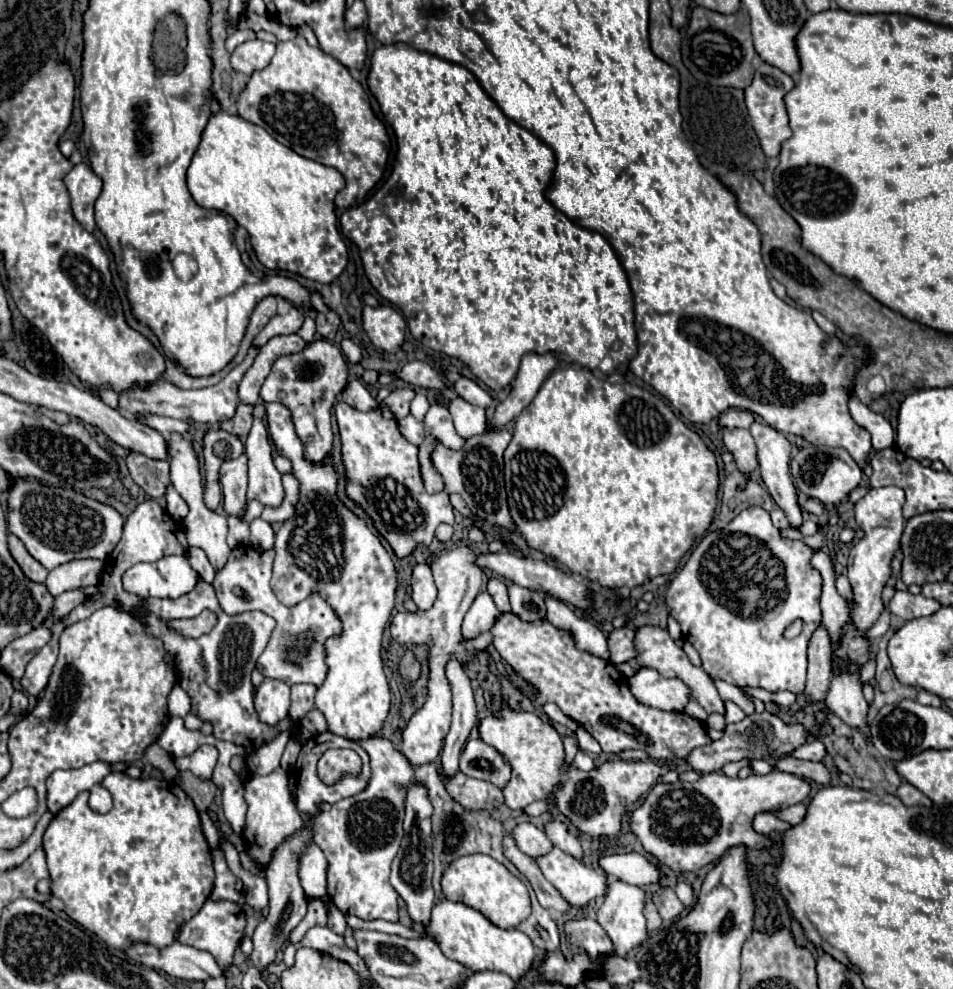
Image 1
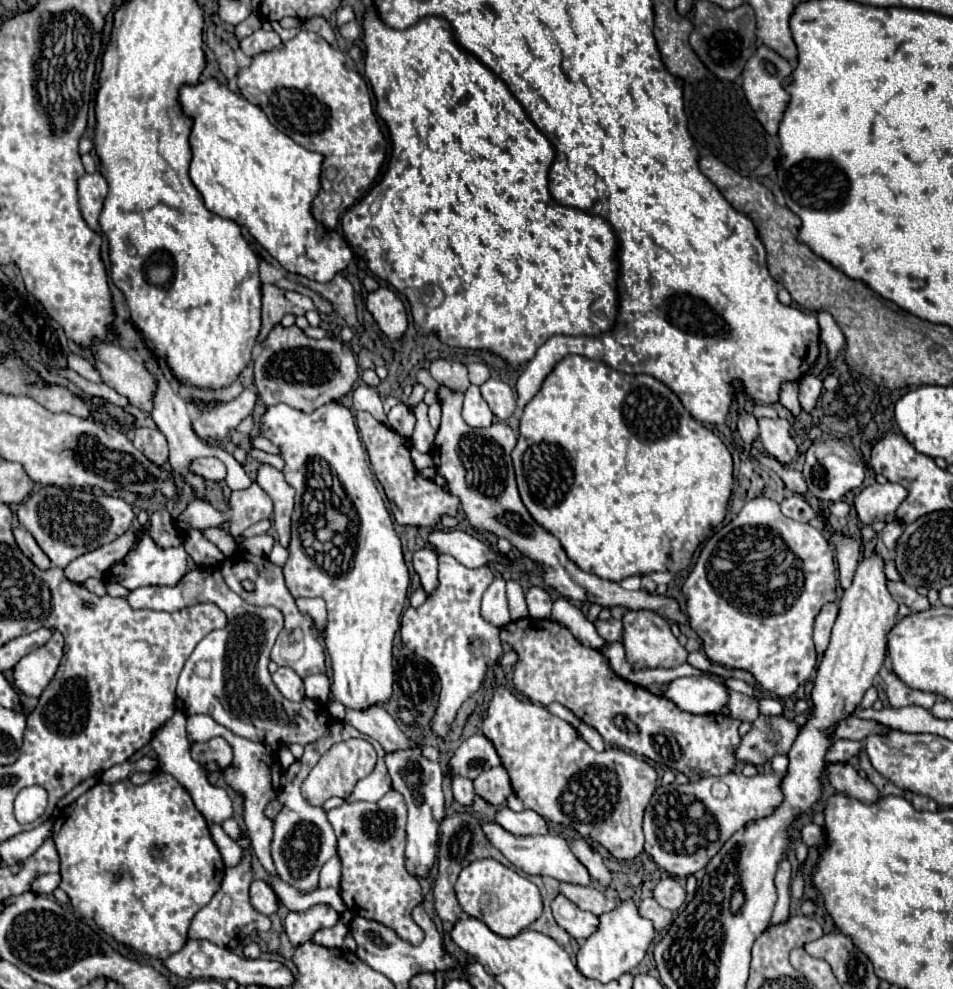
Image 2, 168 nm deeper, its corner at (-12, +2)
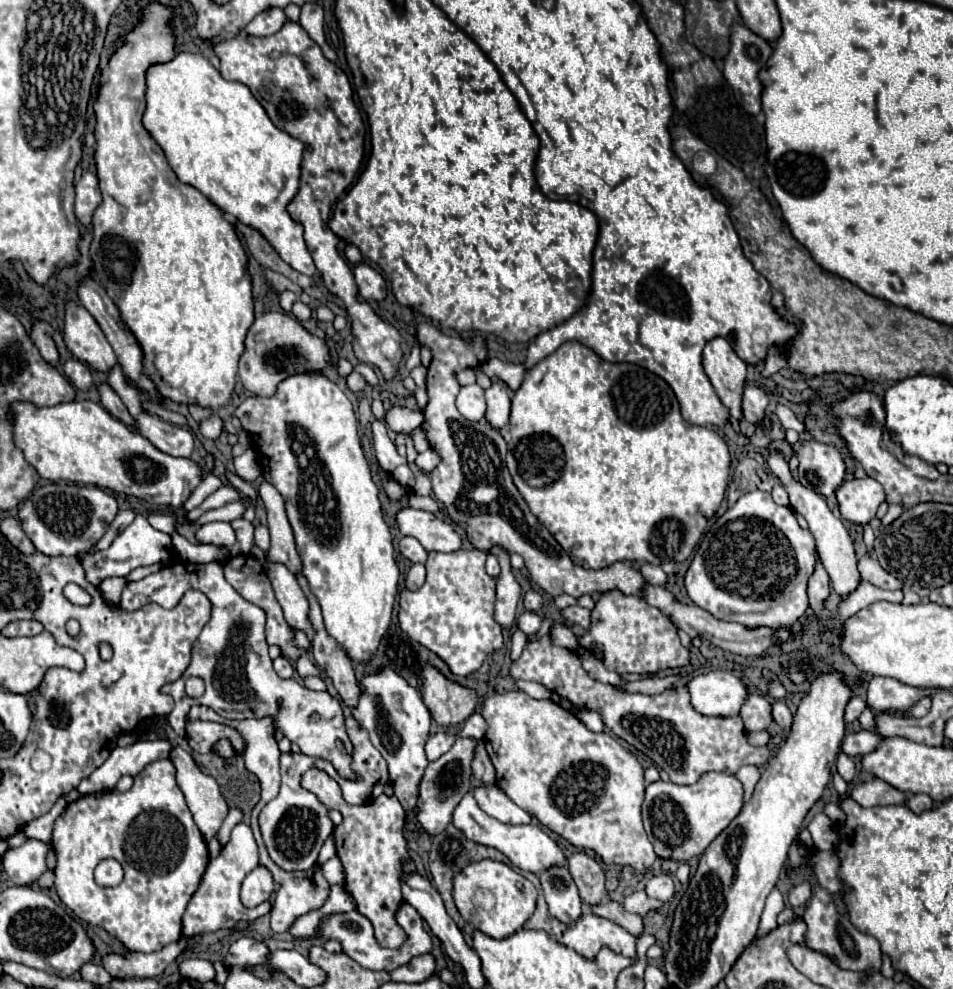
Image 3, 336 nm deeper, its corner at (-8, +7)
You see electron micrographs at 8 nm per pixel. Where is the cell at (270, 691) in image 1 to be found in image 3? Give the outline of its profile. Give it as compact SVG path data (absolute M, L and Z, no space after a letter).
M278 656L276 660L274 660L274 670L276 670L276 674L280 676L280 678L292 678L292 664L290 664L290 660L288 658L284 658L284 656Z

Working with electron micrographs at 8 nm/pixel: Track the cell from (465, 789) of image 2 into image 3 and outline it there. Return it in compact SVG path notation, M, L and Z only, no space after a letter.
M472 792L464 794L464 798L458 802L458 806L454 810L454 826L458 830L462 830L468 840L500 850L514 866L518 866L524 872L538 874L538 872L544 872L544 870L548 870L552 866L564 866L566 864L566 856L564 856L562 848L558 846L558 842L552 840L536 822L526 824L526 826L502 824L496 818L492 818L486 812L480 810L480 806L476 804Z

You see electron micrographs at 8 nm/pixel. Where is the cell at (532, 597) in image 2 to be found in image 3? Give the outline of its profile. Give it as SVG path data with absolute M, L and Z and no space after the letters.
M528 590L524 594L524 606L526 606L526 610L540 612L542 610L542 596L536 590Z

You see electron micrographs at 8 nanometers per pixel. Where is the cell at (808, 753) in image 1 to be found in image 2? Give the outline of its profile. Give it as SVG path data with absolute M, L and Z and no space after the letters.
M836 739L826 755L828 763L846 763L852 757L856 757L862 749L862 741L850 741L850 739Z

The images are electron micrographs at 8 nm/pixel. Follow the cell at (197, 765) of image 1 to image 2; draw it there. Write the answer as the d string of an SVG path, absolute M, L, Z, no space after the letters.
M212 737L206 743L194 743L192 757L202 765L208 761L216 761L220 765L220 769L226 769L232 763L232 747L228 745L226 739Z

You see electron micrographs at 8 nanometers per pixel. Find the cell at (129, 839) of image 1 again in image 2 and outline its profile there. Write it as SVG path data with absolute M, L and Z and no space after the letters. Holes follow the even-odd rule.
M160 769L144 785L132 785L128 779L112 785L96 783L96 787L62 809L54 821L52 839L60 855L60 887L70 897L74 911L92 919L118 943L160 961L184 947L192 917L212 899L224 875L218 847L192 797L170 773ZM116 873L120 873L120 879L114 879Z

